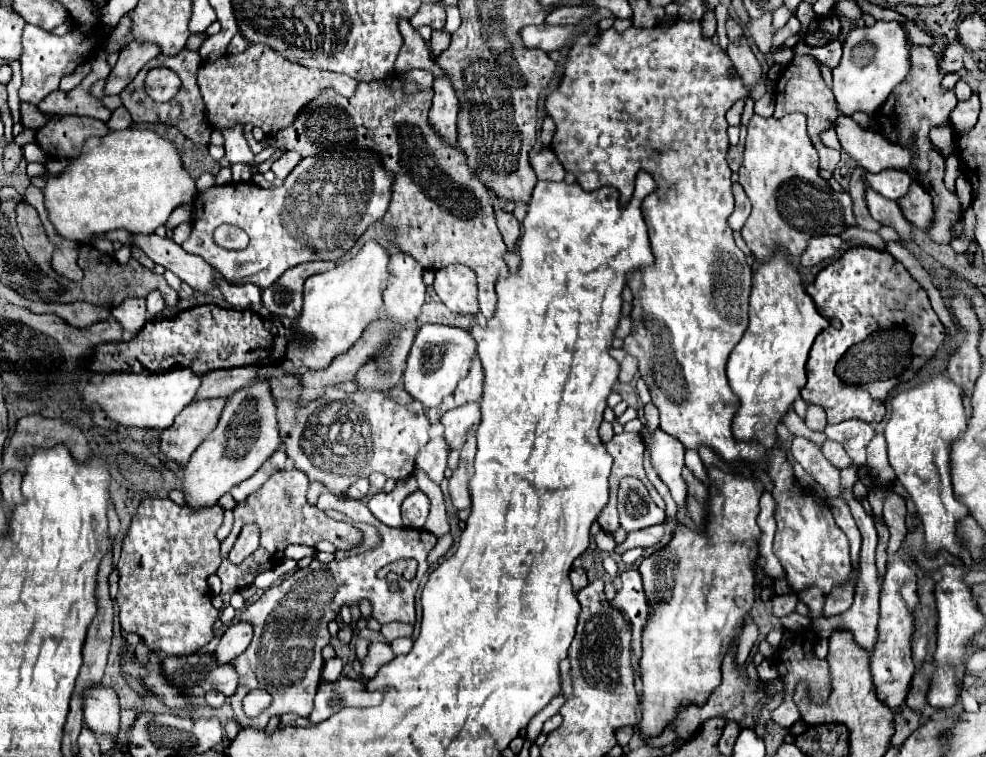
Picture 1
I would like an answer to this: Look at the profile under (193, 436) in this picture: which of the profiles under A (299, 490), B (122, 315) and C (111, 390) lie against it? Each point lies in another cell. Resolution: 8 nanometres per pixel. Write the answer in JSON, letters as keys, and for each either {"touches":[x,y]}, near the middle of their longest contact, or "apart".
{"A":"apart","B":"apart","C":{"touches":[178,414]}}

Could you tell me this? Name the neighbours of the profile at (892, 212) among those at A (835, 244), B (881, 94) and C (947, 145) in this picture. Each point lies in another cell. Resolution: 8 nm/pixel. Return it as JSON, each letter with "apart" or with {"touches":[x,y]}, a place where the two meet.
{"A":"apart","B":"apart","C":"apart"}

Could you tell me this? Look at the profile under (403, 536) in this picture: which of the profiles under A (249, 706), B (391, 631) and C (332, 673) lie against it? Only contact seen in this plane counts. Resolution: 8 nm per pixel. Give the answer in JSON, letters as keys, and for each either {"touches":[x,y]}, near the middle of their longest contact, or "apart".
{"A":{"touches":[263,710]},"B":{"touches":[398,621]},"C":{"touches":[322,670]}}

